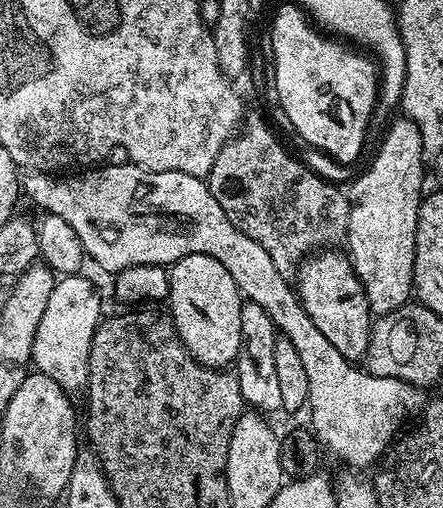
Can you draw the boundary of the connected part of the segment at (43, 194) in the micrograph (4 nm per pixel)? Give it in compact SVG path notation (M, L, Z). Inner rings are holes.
M131 163L127 165L107 164L70 173L63 177L31 172L23 178L22 189L26 197L29 196L38 206L42 207L43 212L65 219L66 223L73 227L74 233L78 235L87 258L90 261L93 260L109 275L115 275L131 266L163 265L170 267L178 259L195 253L210 255L218 259L218 263L222 263L222 267L230 271L230 279L234 279L241 294L249 302L262 307L262 311L276 326L279 336L290 339L294 343L298 356L302 358L306 375L316 384L314 432L321 446L327 452L329 449L338 460L345 461L348 464L345 466L356 471L364 471L360 469L366 468L367 465L375 466L397 440L401 430L413 420L414 415L423 410L426 397L420 394L423 392L417 386L389 377L375 377L372 373L357 367L330 344L330 339L326 339L326 335L322 335L318 327L314 327L314 323L301 307L300 299L296 296L289 278L280 273L278 267L274 267L274 259L270 259L270 254L259 243L254 243L250 235L242 235L242 231L238 231L238 227L234 227L230 219L226 219L226 211L218 207L218 199L210 195L207 180L194 175L186 175L182 171L155 173Z

